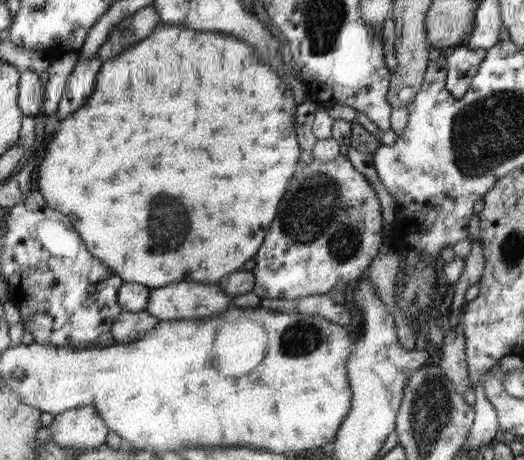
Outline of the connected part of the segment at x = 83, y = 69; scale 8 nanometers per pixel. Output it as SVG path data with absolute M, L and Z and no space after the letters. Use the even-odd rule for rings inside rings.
M98 54L88 60L78 58L73 71L66 81L63 95L56 111L59 120L68 118L73 112L85 106L90 94L95 90L97 76L100 74L102 64L102 61L98 59Z

